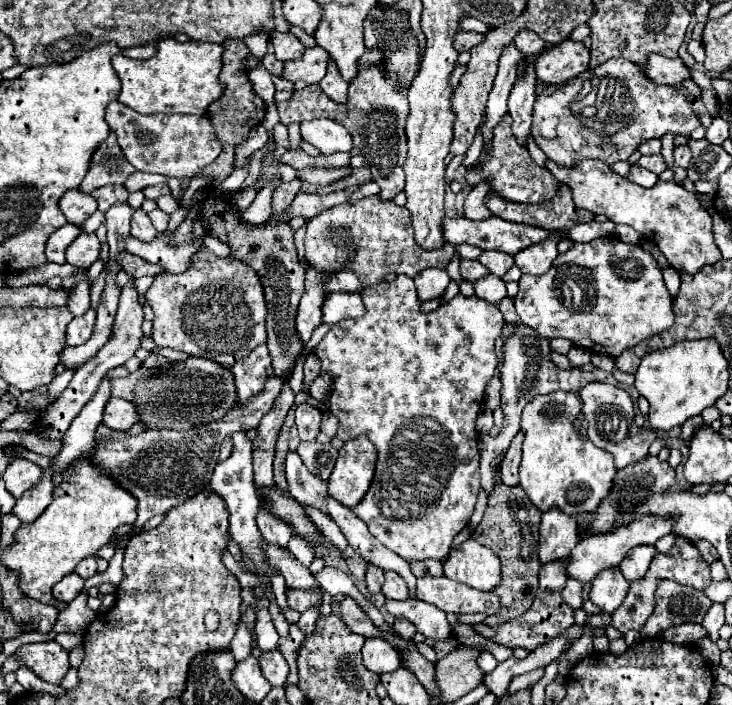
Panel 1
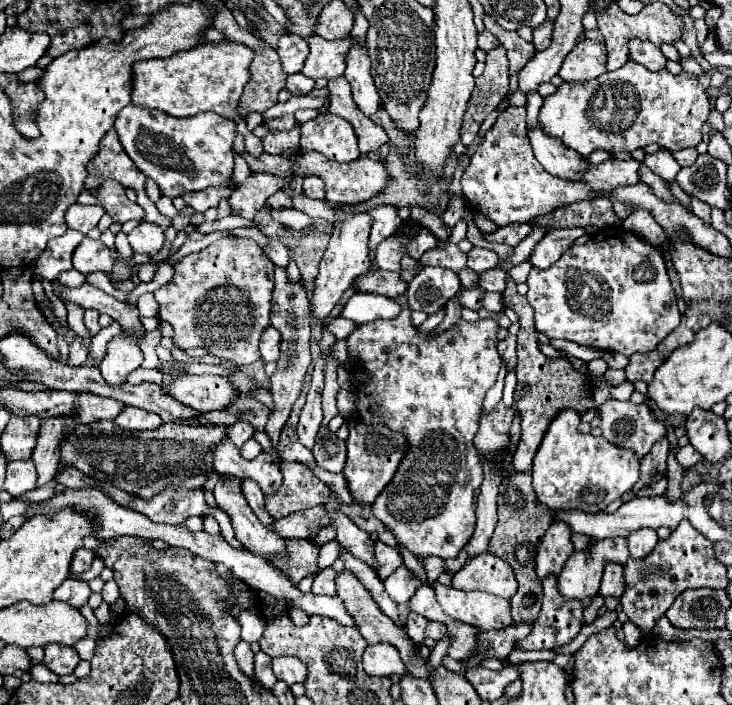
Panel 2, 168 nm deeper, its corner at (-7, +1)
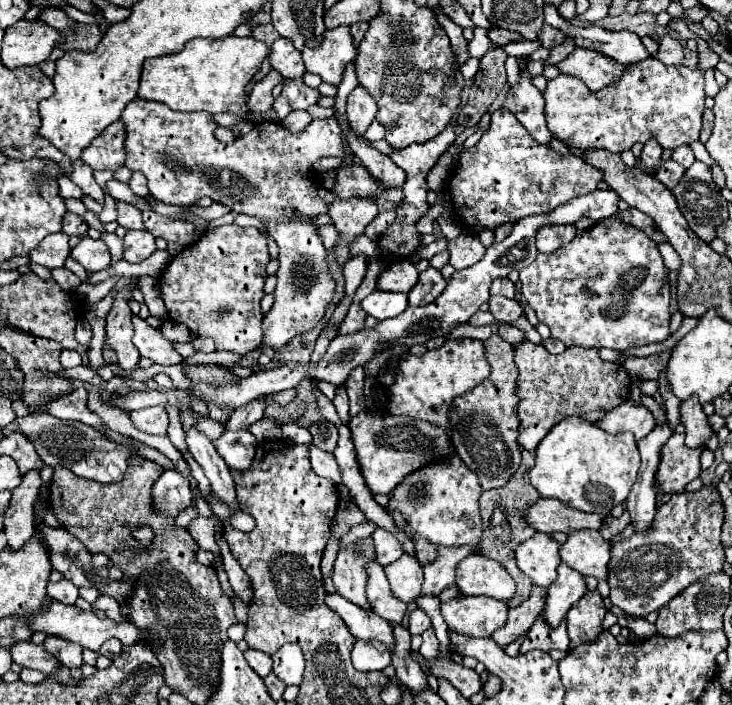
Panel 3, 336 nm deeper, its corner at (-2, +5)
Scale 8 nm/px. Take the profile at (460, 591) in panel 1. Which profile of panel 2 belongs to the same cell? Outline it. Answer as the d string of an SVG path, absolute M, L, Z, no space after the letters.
M431 583L439 605L447 615L477 629L503 629L511 625L509 601L483 591L459 591L455 587Z

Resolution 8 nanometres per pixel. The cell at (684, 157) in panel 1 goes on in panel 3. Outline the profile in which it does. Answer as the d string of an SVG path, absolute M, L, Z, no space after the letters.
M682 145L682 147L678 147L678 149L674 149L674 155L672 155L672 159L674 161L678 161L682 167L690 167L696 159L694 159L694 153L692 153L692 149L688 147L688 145Z

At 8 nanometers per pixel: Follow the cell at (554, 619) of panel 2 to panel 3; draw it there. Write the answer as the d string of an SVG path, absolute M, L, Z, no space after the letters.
M538 617L538 621L526 633L524 643L520 647L520 653L528 653L532 649L546 651L546 653L552 649L566 651L568 643L570 643L570 639L566 635L566 623L564 621L562 621L562 627L552 629L552 627L546 627L546 623L542 623L542 617Z

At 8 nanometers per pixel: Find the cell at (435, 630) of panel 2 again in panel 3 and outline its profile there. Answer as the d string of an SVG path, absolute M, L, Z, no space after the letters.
M428 629L428 631L424 631L422 633L422 645L420 645L420 655L422 657L426 657L426 659L436 659L438 655L440 655L440 651L438 651L438 639L436 639L436 635L434 635L434 631L432 629Z

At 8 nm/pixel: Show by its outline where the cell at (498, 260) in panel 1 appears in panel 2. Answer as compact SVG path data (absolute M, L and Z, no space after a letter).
M473 247L467 257L469 257L469 259L467 259L467 267L473 269L475 273L487 271L487 269L493 269L493 267L499 265L499 255L497 255L495 251L489 251L489 249Z

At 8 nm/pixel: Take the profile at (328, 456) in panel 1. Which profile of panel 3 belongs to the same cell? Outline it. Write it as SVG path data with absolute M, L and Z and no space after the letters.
M324 419L310 425L310 435L314 439L314 445L322 451L332 451L334 443L338 441L338 431L336 431L334 423L328 423Z

